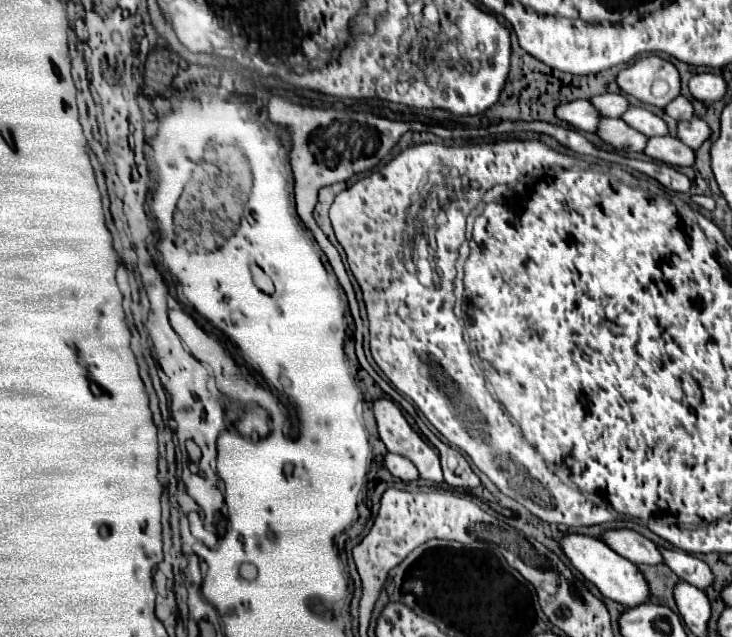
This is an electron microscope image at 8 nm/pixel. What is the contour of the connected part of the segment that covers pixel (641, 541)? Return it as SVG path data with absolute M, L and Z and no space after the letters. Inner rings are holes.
M610 529L600 535L600 541L604 541L612 551L616 551L618 555L626 557L628 561L636 565L638 563L648 563L648 565L662 563L662 557L656 545L632 529Z

